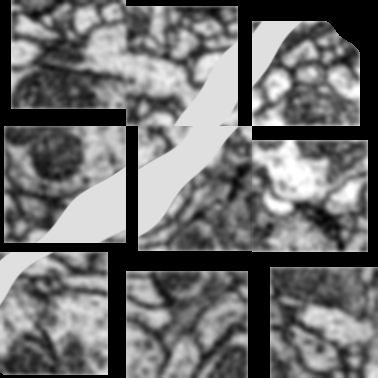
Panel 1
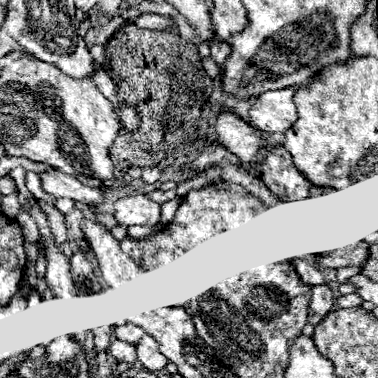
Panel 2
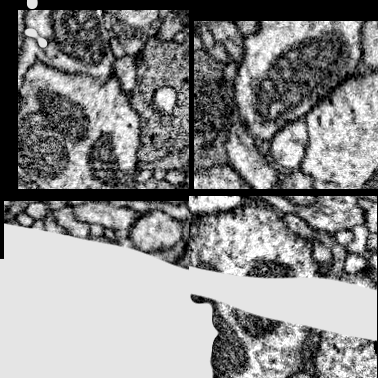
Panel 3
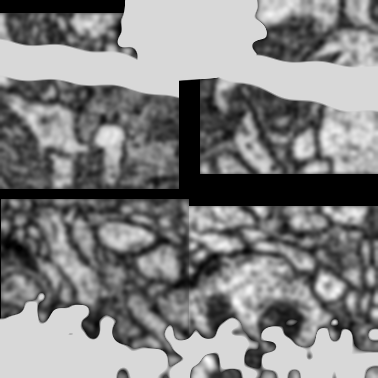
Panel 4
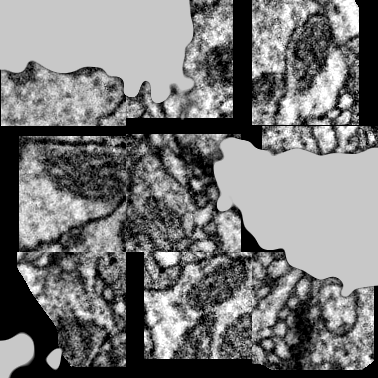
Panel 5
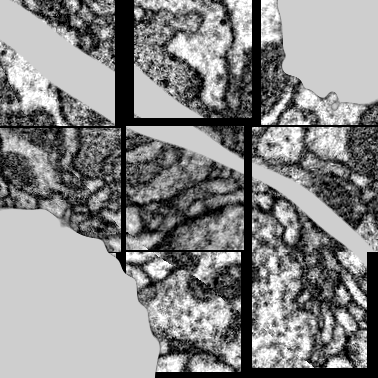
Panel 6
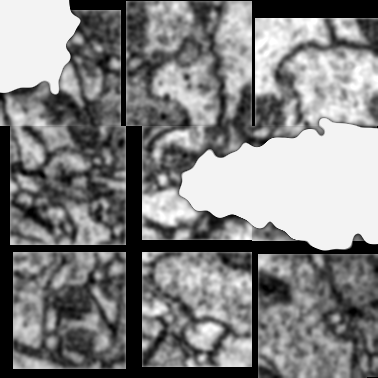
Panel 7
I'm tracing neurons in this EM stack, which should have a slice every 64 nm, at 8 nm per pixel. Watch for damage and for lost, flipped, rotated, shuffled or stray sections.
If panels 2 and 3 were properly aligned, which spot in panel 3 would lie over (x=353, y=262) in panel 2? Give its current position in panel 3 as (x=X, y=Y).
(x=350, y=220)

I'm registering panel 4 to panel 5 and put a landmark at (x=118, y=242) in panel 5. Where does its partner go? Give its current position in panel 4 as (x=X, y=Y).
(x=163, y=115)

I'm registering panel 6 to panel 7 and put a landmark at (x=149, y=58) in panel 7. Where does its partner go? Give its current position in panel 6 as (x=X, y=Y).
(x=157, y=21)

